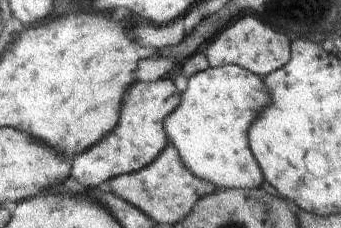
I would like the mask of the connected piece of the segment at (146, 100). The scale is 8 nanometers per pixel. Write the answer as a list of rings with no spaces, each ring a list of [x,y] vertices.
[[[171,79],[135,80],[123,95],[117,126],[95,146],[72,157],[70,184],[79,189],[97,189],[105,187],[112,178],[140,171],[151,164],[169,143],[164,121],[179,106],[180,94]]]

